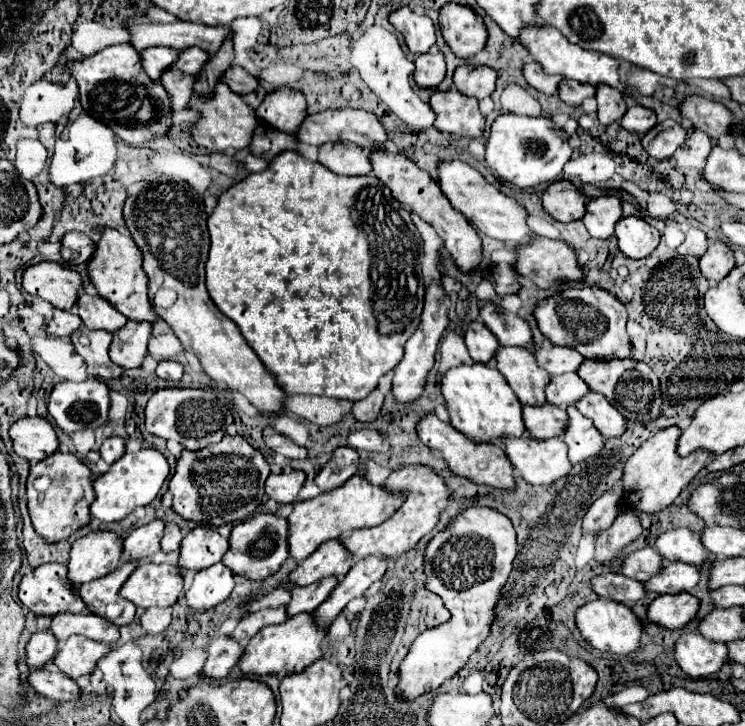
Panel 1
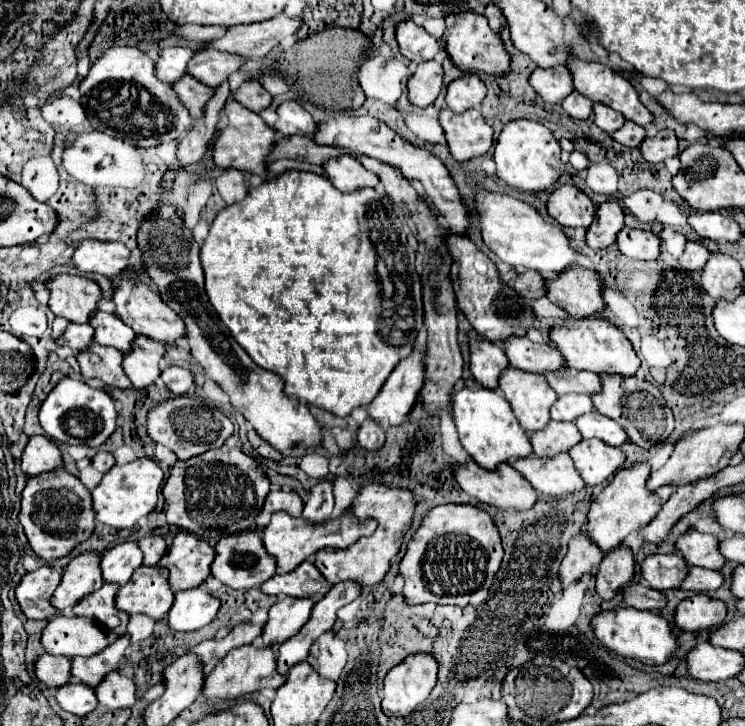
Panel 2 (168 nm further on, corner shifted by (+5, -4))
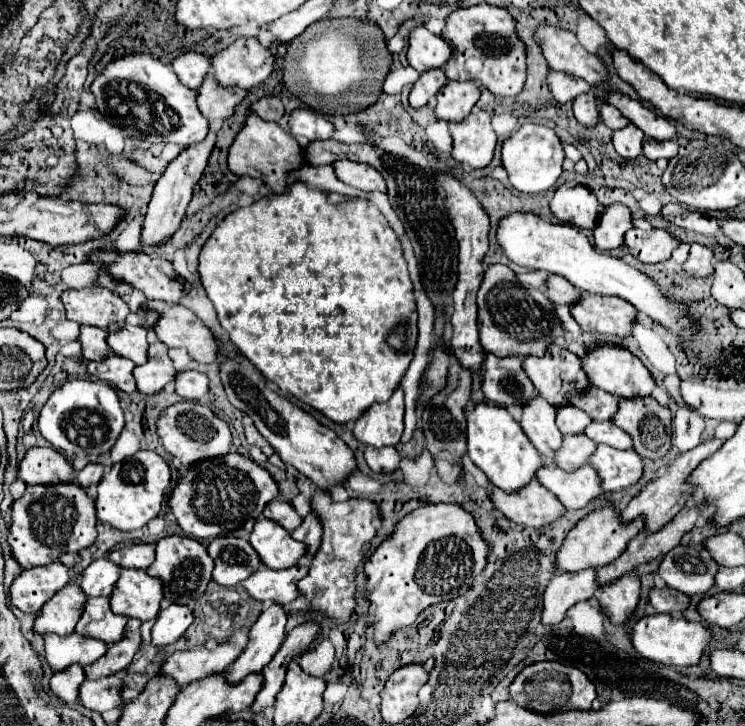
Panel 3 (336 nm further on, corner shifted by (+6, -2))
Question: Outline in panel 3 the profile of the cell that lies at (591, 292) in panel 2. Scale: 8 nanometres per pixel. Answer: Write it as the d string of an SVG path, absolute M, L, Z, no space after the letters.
M582 293L582 297L570 305L572 317L582 331L626 337L630 325L636 319L634 305L622 301L622 297L598 297L594 293Z

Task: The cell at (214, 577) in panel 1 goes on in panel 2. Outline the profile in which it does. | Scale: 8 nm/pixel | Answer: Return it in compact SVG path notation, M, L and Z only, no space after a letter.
M205 587L175 593L173 607L167 613L167 625L173 631L197 631L213 621L219 611L219 599L209 595Z

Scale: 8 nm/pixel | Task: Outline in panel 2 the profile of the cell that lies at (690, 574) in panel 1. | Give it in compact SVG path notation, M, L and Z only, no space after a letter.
M691 567L687 579L683 581L685 591L695 591L695 593L713 593L717 591L725 581L725 575L721 571L711 571L703 567Z

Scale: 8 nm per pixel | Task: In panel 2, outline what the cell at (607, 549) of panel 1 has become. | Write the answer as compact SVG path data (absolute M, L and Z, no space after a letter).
M621 547L619 551L611 551L599 565L595 575L597 579L597 593L601 599L611 601L623 587L631 583L635 575L635 561L629 547Z

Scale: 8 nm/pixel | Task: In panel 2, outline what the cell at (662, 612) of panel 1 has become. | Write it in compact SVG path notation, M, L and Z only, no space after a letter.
M699 593L679 603L675 621L685 631L701 631L721 625L725 615L727 615L727 607L723 601Z

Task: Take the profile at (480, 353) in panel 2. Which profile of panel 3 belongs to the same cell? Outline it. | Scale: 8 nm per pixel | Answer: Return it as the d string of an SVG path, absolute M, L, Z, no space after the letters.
M488 353L482 373L482 391L490 403L500 407L524 405L534 397L534 387L522 371L520 357L494 357Z

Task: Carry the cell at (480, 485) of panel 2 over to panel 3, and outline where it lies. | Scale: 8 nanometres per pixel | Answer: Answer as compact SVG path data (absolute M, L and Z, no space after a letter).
M536 479L530 481L526 489L518 489L518 493L502 493L502 489L494 489L494 485L488 485L488 491L492 505L514 523L542 527L566 511Z

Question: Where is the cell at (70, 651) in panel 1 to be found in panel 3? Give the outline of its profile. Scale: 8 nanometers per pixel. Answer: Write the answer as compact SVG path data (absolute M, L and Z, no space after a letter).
M130 619L130 623L124 629L124 637L110 645L108 651L104 653L104 657L100 657L98 661L94 661L94 665L86 665L84 673L86 679L102 679L102 677L110 677L116 675L118 671L126 669L134 657L134 653L140 647L140 621L138 619Z

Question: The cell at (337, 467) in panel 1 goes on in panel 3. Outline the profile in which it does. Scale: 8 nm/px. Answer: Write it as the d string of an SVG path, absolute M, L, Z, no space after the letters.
M310 511L306 515L306 519L302 521L302 525L292 533L292 537L296 541L302 541L308 545L308 553L306 553L306 559L310 559L318 547L320 547L320 539L322 539L322 523L320 523L320 517L314 515L314 511Z

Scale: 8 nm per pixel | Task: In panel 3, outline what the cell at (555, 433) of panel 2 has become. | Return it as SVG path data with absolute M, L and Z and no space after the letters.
M584 433L562 437L562 449L554 455L554 463L564 471L574 471L580 465L588 463L588 457L594 453L596 443L590 441Z

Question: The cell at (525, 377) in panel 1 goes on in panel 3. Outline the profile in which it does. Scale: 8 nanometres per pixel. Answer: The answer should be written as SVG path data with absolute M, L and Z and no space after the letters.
M536 395L534 401L522 405L520 427L532 441L532 445L544 455L544 461L550 465L554 451L562 445L562 433L556 423L556 409L542 395Z

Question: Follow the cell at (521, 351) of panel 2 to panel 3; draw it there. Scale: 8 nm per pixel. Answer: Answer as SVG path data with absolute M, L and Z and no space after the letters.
M556 343L550 345L542 357L522 357L522 369L530 377L534 389L552 405L566 405L566 393L590 387L580 357Z

